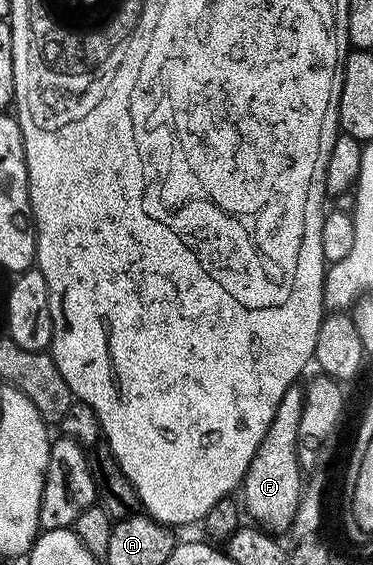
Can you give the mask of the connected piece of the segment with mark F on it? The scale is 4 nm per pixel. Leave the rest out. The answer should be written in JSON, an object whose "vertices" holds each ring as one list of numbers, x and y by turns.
{"vertices":[[299,383,292,384,290,390,286,390,286,394,282,395,282,402,278,402,278,410,274,410,274,422,270,422,270,430,266,430,266,438,262,438,262,446,258,446,244,475,243,507,248,507,249,514,257,520,253,521,261,529,272,534,284,534,289,531,299,506,302,469,296,453,296,443,298,422,302,422,303,405,304,388]]}

